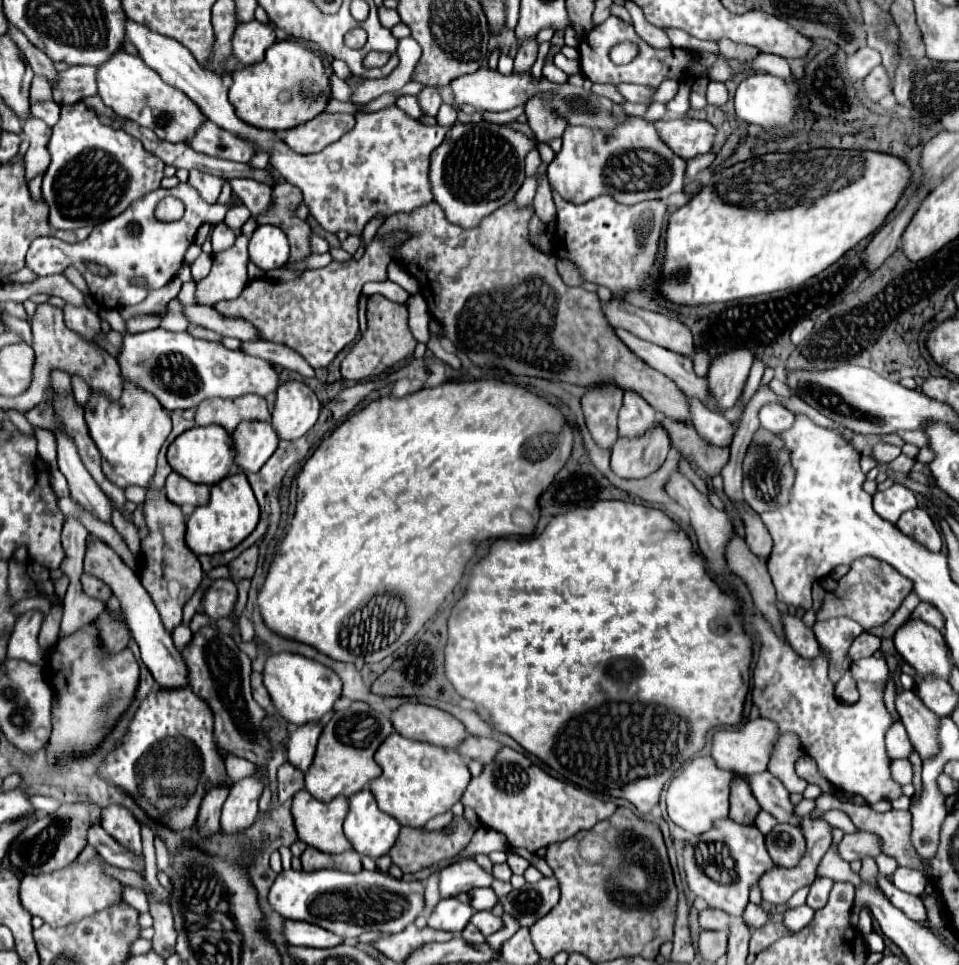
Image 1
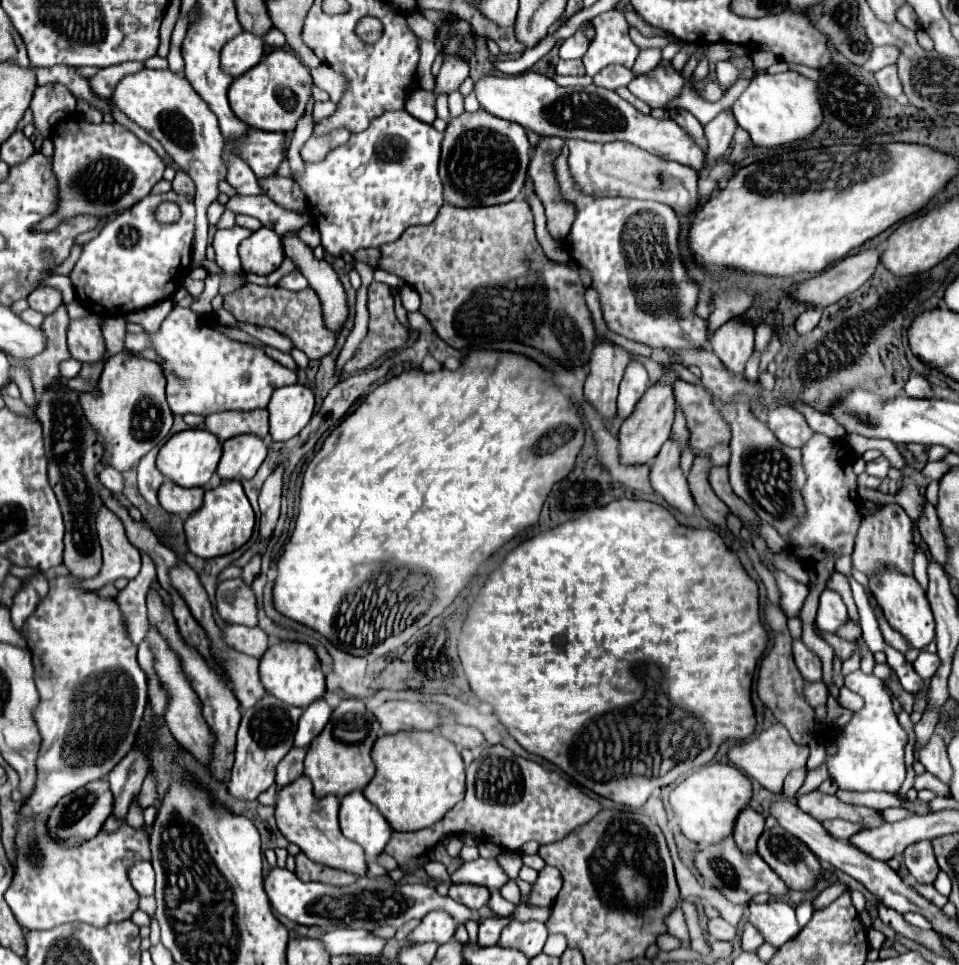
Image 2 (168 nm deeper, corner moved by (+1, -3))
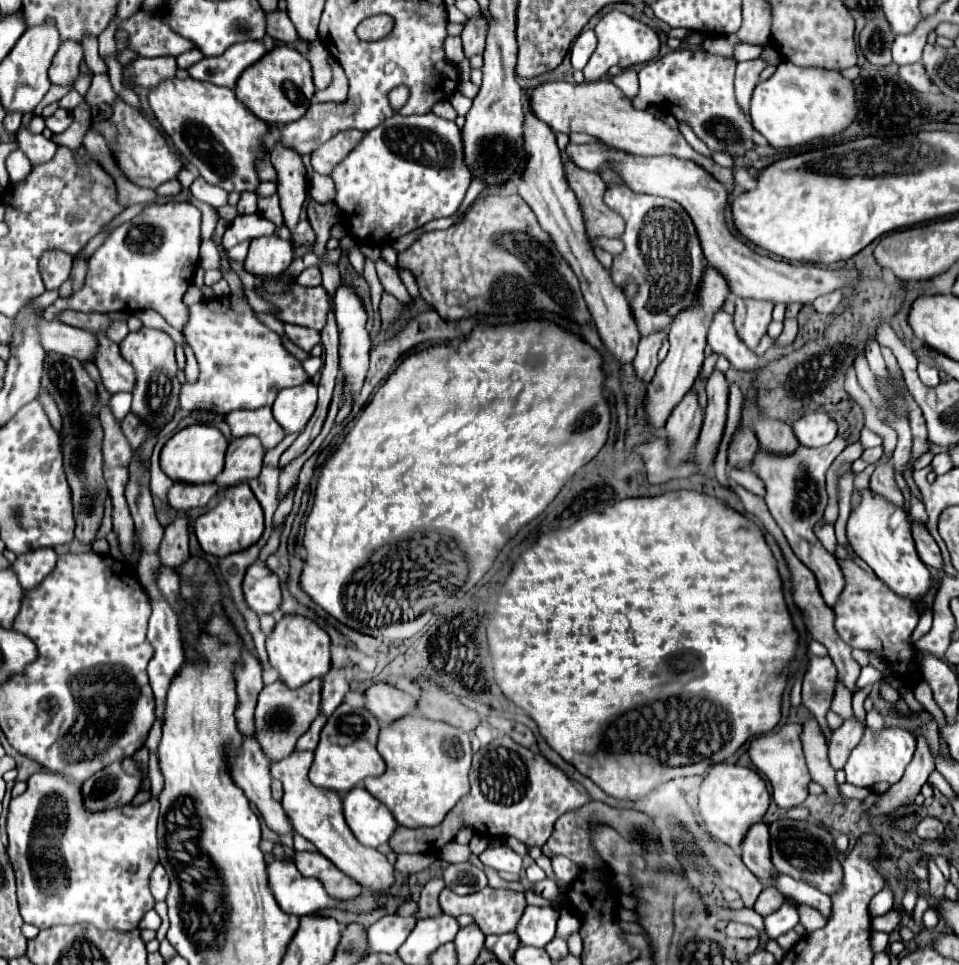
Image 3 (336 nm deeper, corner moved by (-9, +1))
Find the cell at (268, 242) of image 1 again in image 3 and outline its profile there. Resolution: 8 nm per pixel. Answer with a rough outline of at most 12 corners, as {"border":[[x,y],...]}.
{"border":[[276,234],[250,242],[244,268],[256,276],[280,274],[294,260]]}

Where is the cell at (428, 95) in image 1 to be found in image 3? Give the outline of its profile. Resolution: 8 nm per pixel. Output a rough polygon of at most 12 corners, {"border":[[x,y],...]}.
{"border":[[484,16],[468,20],[460,34],[466,58],[484,54]]}

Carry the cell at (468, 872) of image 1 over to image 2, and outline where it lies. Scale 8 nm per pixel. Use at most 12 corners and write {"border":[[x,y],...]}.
{"border":[[498,860],[464,862],[452,882],[502,888],[510,878]]}

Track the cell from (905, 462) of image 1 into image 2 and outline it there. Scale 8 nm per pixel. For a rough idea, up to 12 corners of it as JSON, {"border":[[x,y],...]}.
{"border":[[880,456],[866,464],[866,474],[886,478],[890,462]]}

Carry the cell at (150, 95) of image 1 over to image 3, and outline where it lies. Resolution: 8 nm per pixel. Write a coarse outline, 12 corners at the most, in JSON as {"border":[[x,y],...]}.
{"border":[[166,78],[160,126],[200,176],[256,190],[266,122],[230,88]]}

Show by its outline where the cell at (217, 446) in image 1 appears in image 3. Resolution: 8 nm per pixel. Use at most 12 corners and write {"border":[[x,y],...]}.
{"border":[[194,424],[164,444],[160,466],[172,480],[214,482],[228,440]]}

